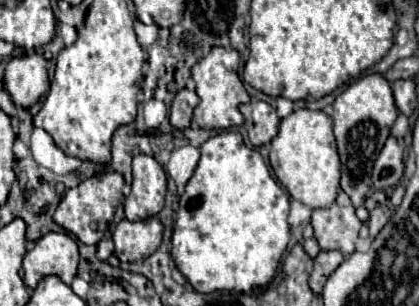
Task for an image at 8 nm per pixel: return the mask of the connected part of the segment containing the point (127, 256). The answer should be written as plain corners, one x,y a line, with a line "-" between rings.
157,216
139,222
121,220
113,232
115,256
121,262
143,260
149,254
153,254
153,250
157,250
161,238
163,238
163,224
159,222

